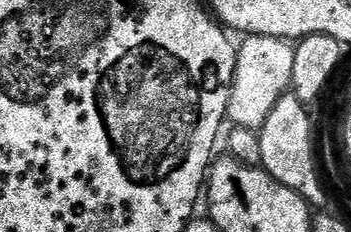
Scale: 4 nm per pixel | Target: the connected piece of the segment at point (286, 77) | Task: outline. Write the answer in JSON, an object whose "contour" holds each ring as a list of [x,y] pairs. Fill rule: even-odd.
{"contour":[[[251,34],[237,46],[237,63],[229,97],[228,121],[233,126],[260,131],[271,108],[293,85],[291,68],[295,68],[295,46],[288,38]]]}

